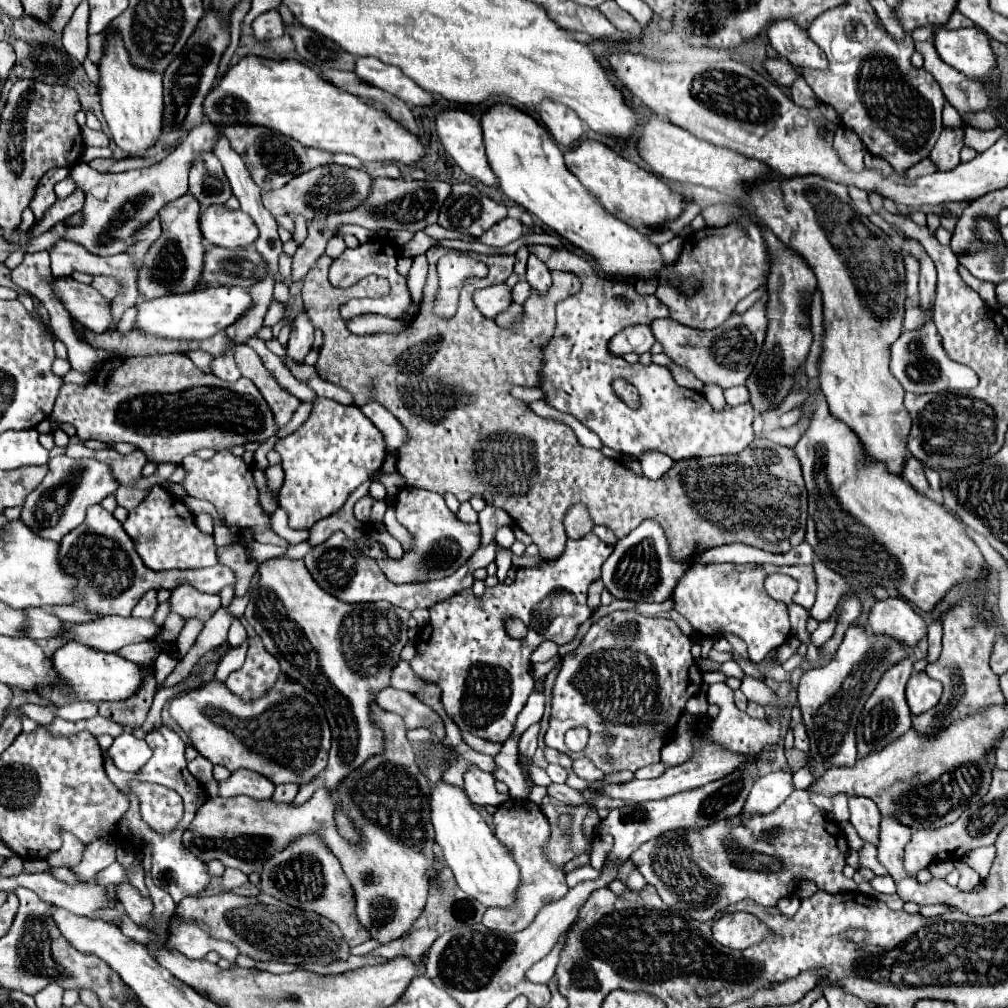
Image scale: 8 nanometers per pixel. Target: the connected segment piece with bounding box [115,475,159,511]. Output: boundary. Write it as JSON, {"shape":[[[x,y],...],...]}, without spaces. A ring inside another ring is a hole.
{"shape":[[[157,475],[139,481],[139,485],[135,485],[135,487],[119,487],[119,489],[115,491],[117,503],[119,503],[121,507],[125,507],[125,509],[131,511],[131,509],[133,509],[135,505],[139,505],[139,501],[143,501],[143,497],[147,495],[147,485],[155,485],[155,483],[159,483],[159,477],[157,477]]]}

